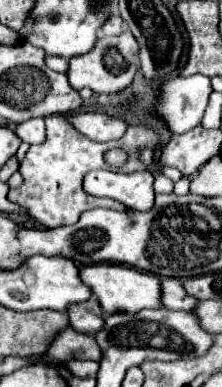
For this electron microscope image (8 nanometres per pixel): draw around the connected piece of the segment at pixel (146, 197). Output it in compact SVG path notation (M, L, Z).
M90 171L84 179L84 191L94 197L110 197L124 203L128 209L150 211L154 205L154 175L142 173L114 173L114 171Z

